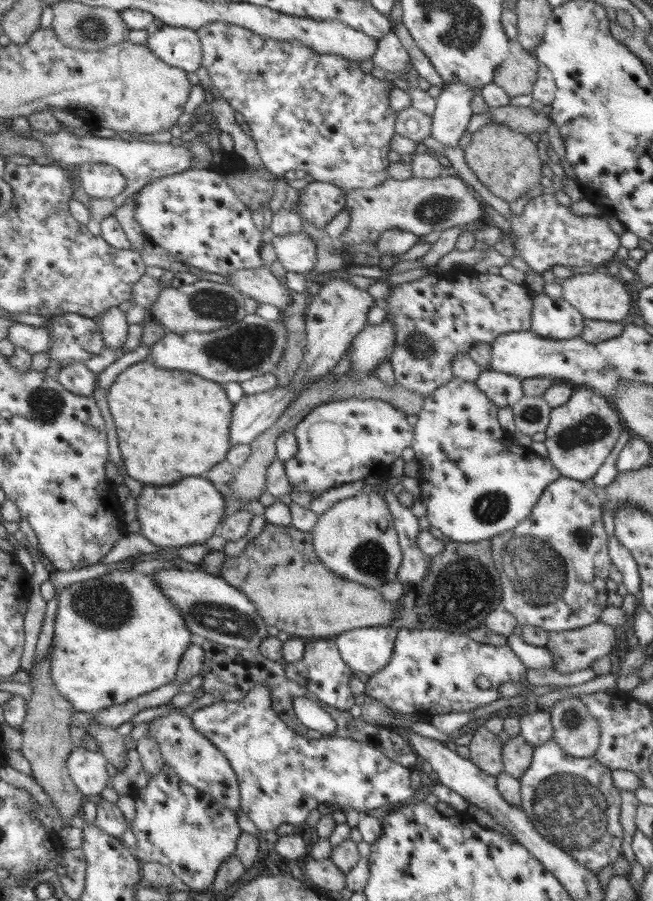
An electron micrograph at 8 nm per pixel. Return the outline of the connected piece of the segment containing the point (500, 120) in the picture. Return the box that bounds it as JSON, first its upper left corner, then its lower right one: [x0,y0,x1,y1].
[490,104,551,135]

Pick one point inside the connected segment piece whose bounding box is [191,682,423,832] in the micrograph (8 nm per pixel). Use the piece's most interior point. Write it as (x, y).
(282, 776)

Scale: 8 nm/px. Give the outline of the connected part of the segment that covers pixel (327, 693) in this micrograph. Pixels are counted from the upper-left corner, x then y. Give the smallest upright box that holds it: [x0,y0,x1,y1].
[284,638,354,710]

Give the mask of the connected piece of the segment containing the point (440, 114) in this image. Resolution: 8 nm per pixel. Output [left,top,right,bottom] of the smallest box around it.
[431,83,478,148]

